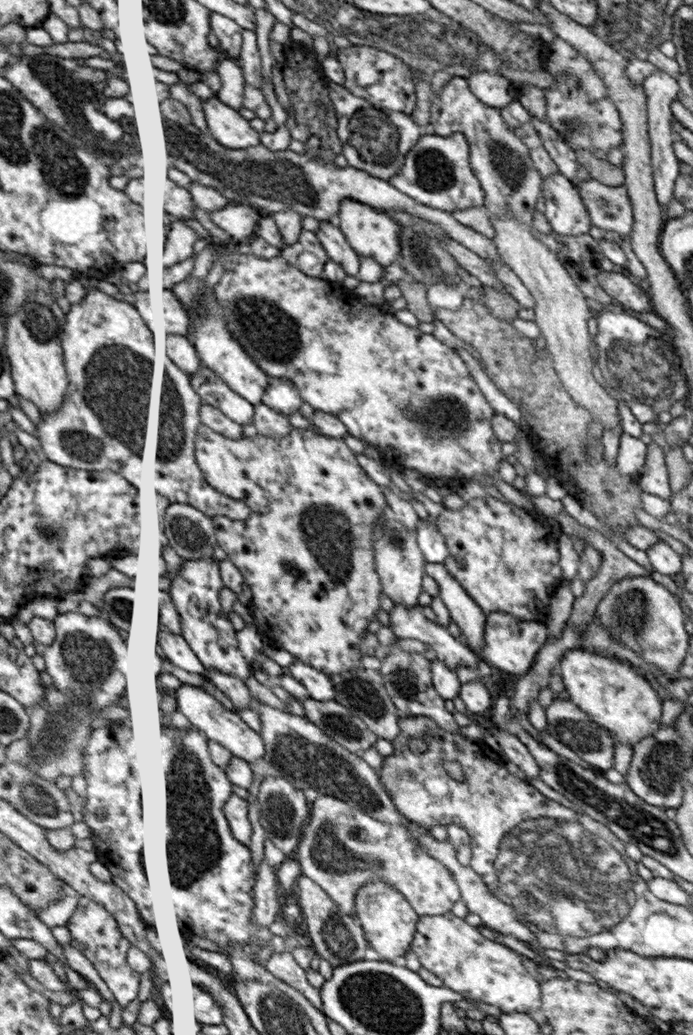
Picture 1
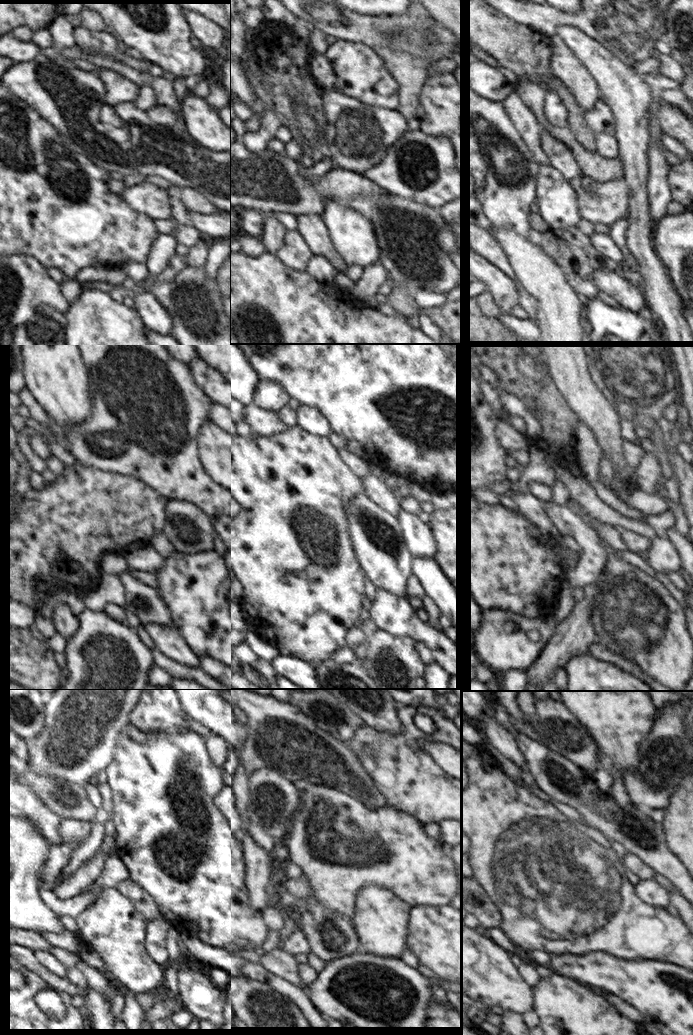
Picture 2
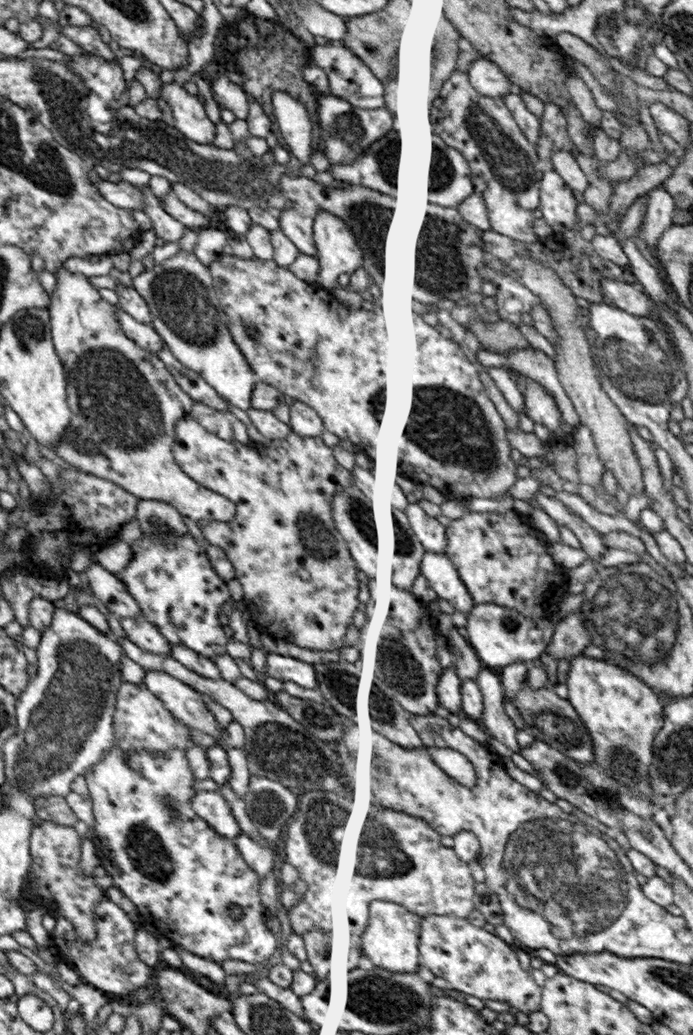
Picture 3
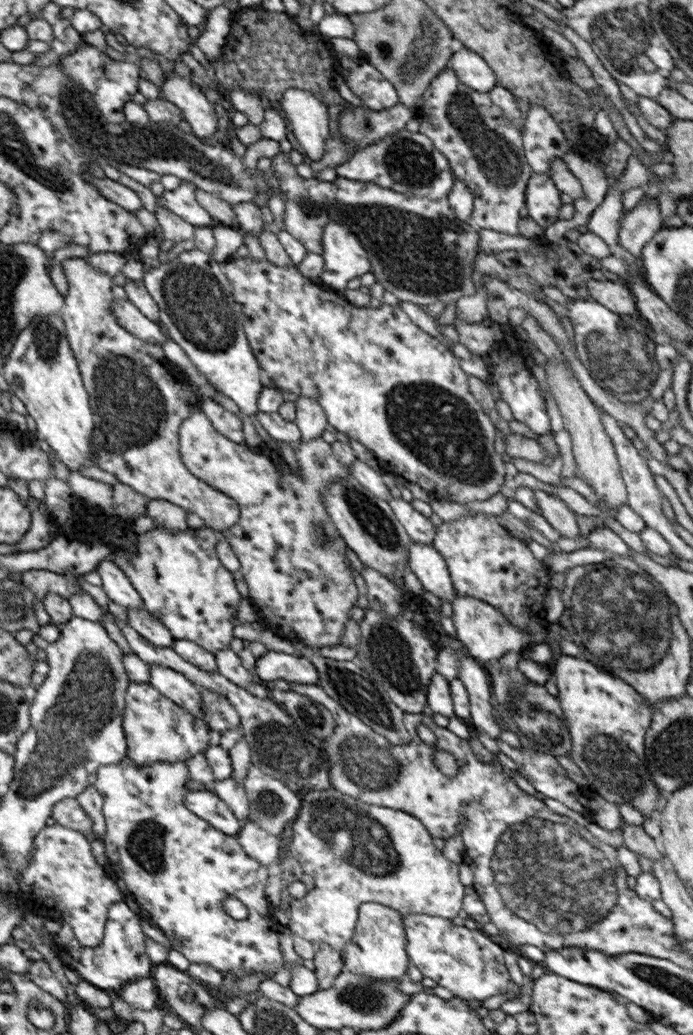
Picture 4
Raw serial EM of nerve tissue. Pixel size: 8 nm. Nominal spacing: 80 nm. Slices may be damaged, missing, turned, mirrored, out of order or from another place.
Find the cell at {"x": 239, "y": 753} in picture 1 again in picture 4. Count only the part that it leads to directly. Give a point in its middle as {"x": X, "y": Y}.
{"x": 183, "y": 692}

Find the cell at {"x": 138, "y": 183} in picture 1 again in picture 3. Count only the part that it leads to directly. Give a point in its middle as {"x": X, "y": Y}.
{"x": 124, "y": 195}

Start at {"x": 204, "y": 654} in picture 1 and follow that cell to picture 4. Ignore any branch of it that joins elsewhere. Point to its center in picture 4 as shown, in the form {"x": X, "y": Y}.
{"x": 183, "y": 583}

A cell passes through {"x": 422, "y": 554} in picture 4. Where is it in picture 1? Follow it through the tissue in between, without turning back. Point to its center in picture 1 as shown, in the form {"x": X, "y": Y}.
{"x": 464, "y": 613}

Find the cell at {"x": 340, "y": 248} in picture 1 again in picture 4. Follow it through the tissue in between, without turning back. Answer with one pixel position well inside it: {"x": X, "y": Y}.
{"x": 419, "y": 250}

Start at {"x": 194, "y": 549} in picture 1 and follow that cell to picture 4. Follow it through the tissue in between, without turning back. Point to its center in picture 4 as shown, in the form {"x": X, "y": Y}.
{"x": 166, "y": 516}

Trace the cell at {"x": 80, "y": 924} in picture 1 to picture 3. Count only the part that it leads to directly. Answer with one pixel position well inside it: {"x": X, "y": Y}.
{"x": 110, "y": 964}

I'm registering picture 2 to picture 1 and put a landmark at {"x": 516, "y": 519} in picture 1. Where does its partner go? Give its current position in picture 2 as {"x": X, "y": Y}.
{"x": 518, "y": 521}

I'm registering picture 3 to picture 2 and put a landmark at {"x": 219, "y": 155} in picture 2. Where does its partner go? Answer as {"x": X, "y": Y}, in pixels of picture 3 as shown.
{"x": 207, "y": 150}

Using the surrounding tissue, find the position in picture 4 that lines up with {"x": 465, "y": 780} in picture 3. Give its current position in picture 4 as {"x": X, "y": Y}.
{"x": 455, "y": 779}

